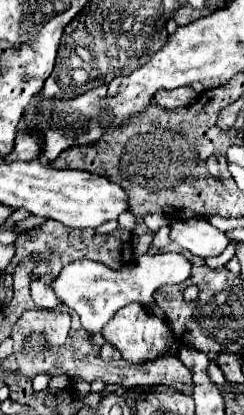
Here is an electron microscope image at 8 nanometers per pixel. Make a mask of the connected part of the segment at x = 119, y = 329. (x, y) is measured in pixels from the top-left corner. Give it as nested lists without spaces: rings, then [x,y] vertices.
[[[132,303],[132,305],[126,305],[124,309],[120,309],[112,317],[112,321],[108,321],[108,325],[104,325],[102,337],[106,341],[110,341],[122,353],[122,357],[130,363],[142,363],[142,361],[156,359],[156,357],[164,355],[168,345],[172,345],[172,341],[166,335],[166,321],[150,315],[146,305],[142,305],[142,303]]]

